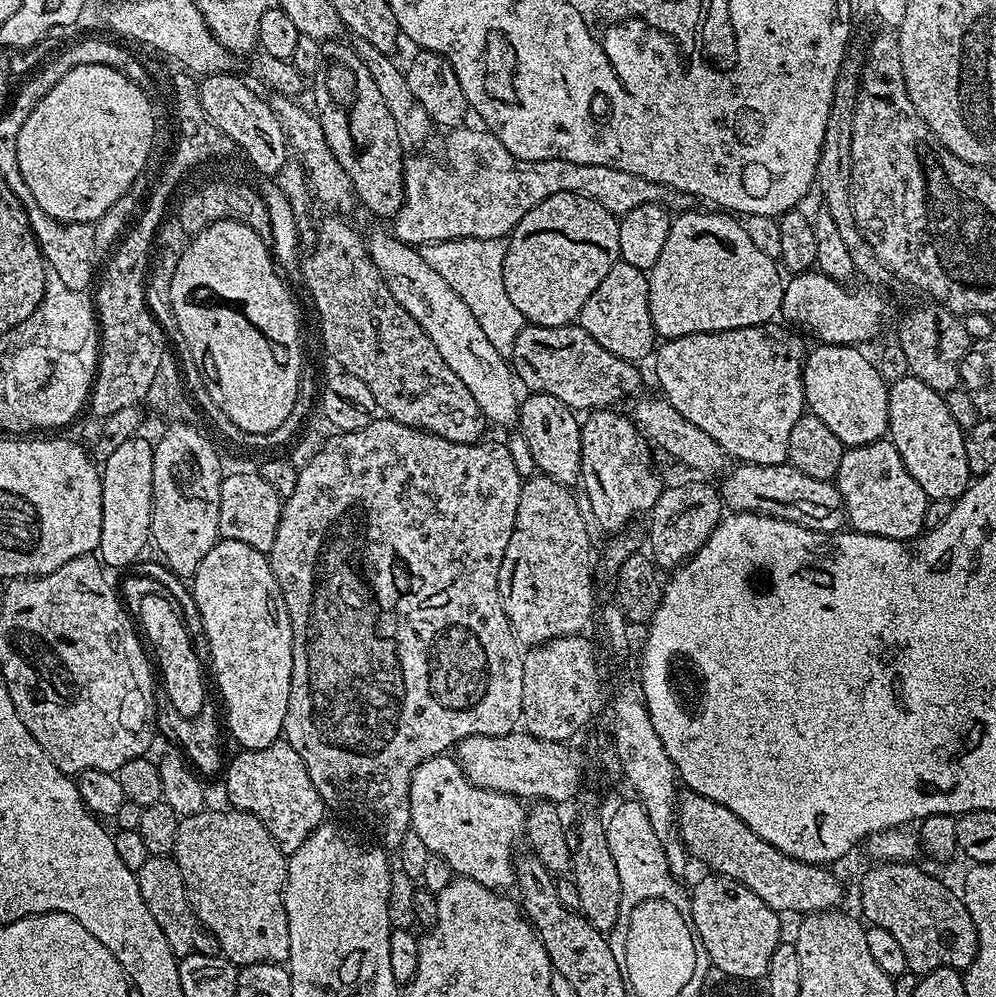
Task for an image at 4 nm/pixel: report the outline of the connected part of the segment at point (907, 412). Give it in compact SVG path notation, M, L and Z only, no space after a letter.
M908 375L894 382L888 389L888 436L902 454L906 470L914 474L914 482L922 486L929 500L959 500L973 479L966 456L965 429L954 422L948 401L926 382Z

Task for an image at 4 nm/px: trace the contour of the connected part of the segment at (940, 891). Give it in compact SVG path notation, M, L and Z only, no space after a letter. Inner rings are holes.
M876 862L871 866L872 869L865 874L860 880L860 908L864 911L863 919L867 921L873 928L881 928L895 938L902 946L902 950L906 950L906 962L908 963L908 971L915 972L917 976L925 976L927 972L933 972L939 968L954 968L957 970L966 970L974 962L976 951L978 950L978 934L974 926L974 918L970 918L970 910L966 910L964 905L964 897L959 891L956 892L952 888L947 888L942 881L936 876L931 876L928 872L923 872L916 862Z

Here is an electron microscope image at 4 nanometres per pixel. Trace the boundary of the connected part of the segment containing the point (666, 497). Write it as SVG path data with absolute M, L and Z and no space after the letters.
M692 478L685 484L676 484L673 488L665 487L658 502L654 502L647 517L646 540L652 543L651 555L661 569L675 570L689 560L700 547L707 542L710 534L720 525L726 515L726 505L719 487L703 484L703 479Z

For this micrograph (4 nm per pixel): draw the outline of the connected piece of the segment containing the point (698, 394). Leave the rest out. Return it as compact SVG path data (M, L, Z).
M769 322L759 324L758 326L746 326L738 330L695 332L694 334L679 336L673 340L664 340L659 345L658 351L654 356L654 361L656 360L656 380L660 383L661 390L664 391L661 392L663 399L668 400L670 406L674 406L674 410L678 410L678 414L682 414L682 418L694 422L694 426L698 426L698 430L702 430L705 434L710 434L710 438L714 438L714 442L718 442L718 446L722 446L724 452L728 453L733 461L745 464L761 464L762 466L774 466L775 464L785 463L788 459L790 434L793 433L794 424L806 412L806 405L804 403L806 347L804 348L803 342L795 334L797 335L791 327L785 326L783 323Z

